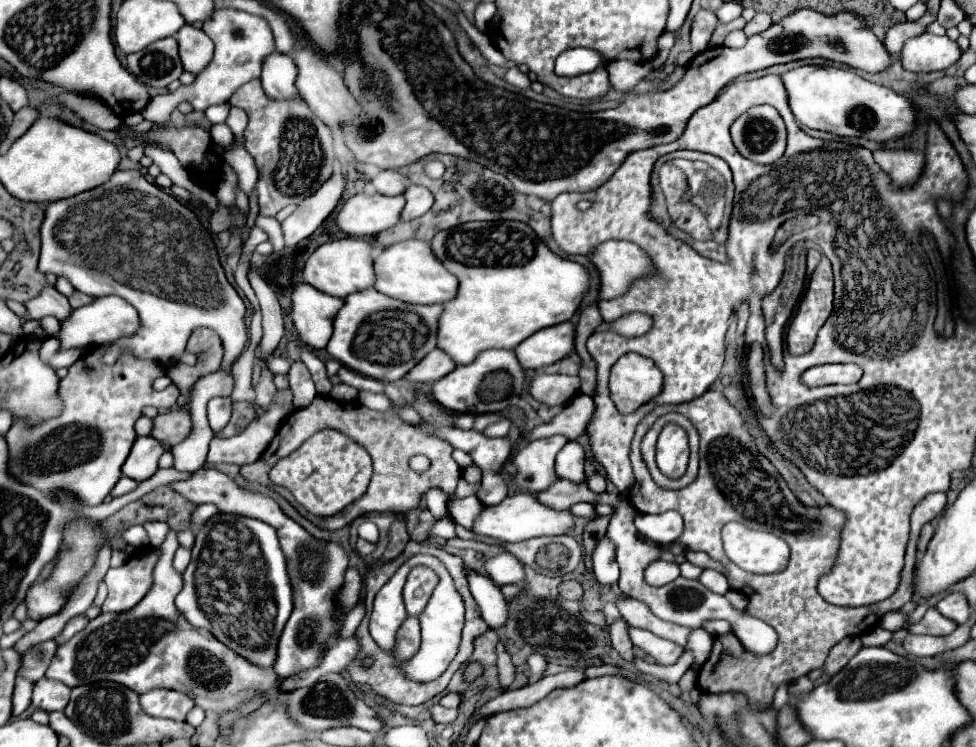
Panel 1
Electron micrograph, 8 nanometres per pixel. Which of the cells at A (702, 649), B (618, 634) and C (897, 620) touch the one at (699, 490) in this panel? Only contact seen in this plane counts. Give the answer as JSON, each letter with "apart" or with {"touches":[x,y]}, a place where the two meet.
{"A":{"touches":[708,654]},"B":"apart","C":{"touches":[886,612]}}

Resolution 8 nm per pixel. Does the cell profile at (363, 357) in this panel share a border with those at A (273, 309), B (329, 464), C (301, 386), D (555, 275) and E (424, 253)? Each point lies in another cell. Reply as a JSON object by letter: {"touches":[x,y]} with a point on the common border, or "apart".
{"A":"apart","B":"apart","C":"apart","D":{"touches":[437,325]},"E":{"touches":[402,300]}}

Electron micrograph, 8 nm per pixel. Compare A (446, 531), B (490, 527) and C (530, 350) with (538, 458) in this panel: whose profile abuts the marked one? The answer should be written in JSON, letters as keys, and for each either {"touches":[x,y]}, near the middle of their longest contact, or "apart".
{"A":"apart","B":{"touches":[525,491]},"C":"apart"}

